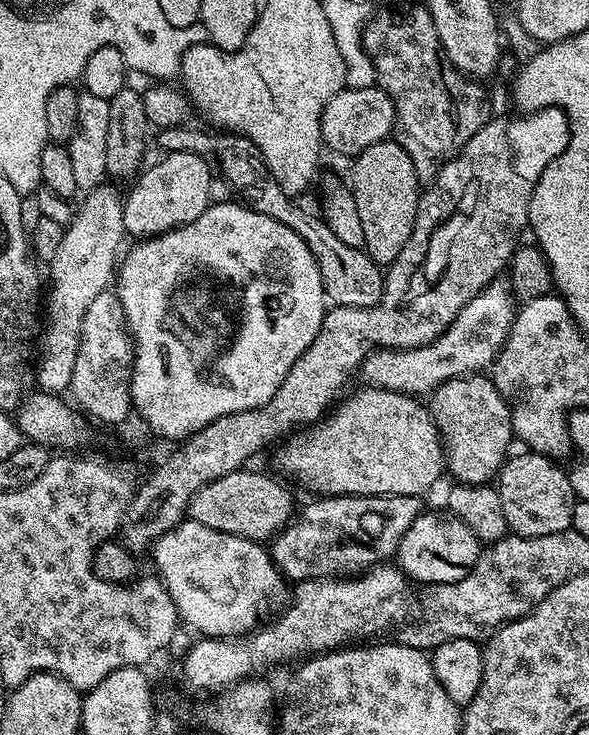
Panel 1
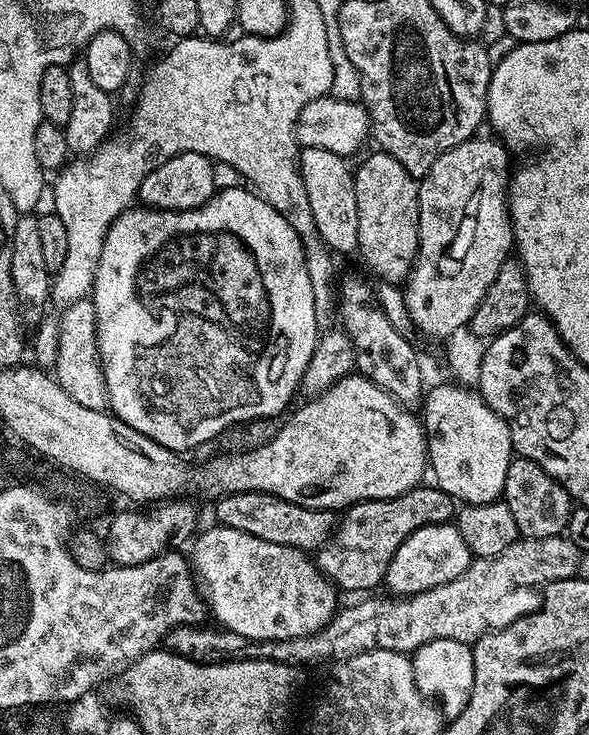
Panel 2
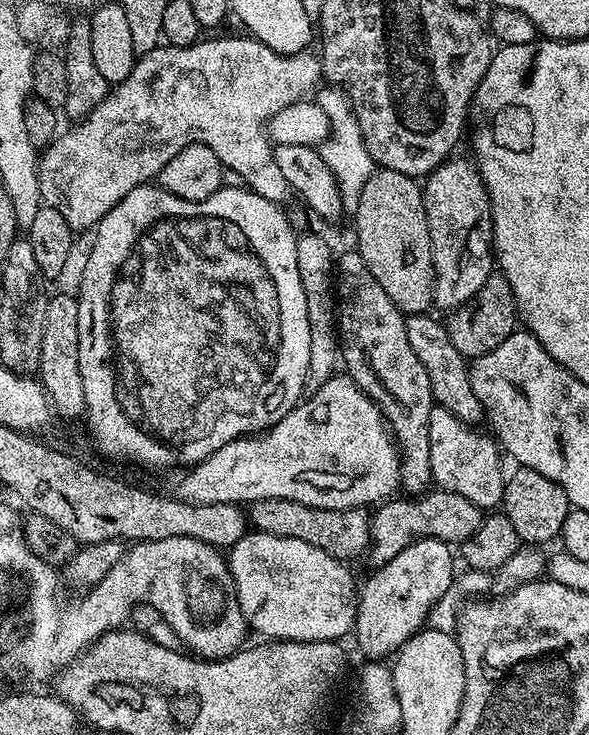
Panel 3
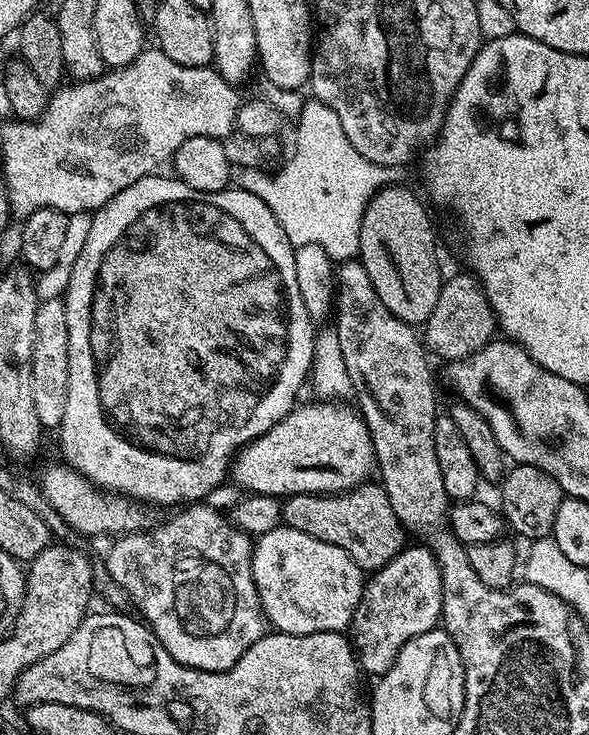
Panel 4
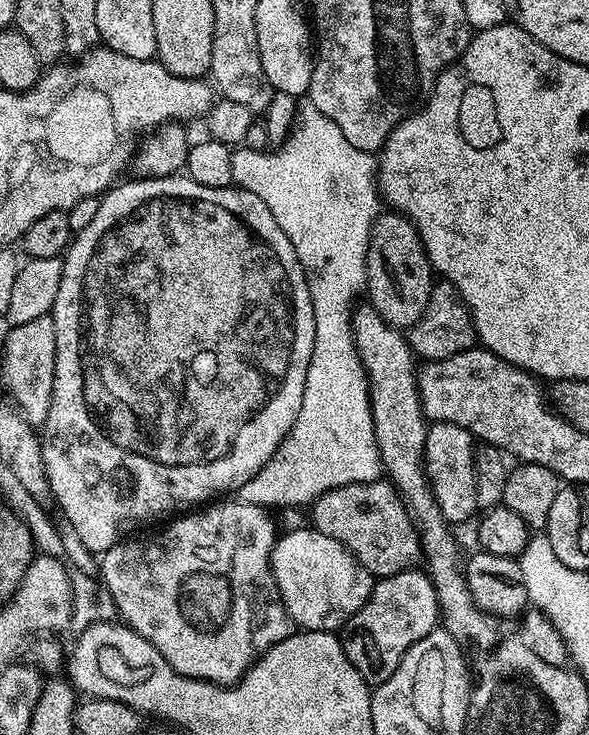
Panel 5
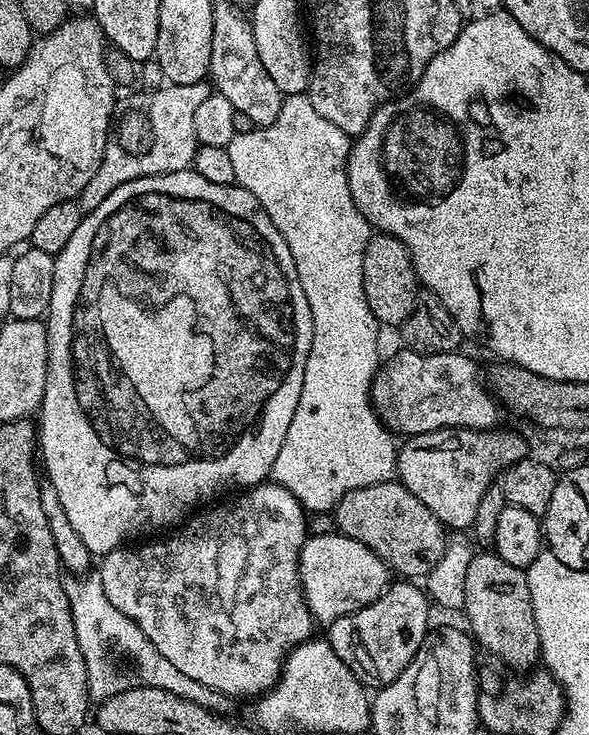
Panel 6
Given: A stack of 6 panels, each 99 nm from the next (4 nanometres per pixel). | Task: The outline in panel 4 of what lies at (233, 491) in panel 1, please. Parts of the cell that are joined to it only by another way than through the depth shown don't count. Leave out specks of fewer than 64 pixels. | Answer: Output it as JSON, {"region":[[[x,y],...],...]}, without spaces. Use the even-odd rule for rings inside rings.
{"region":[[[376,482],[362,483],[349,492],[287,497],[282,504],[282,520],[287,527],[310,534],[310,538],[337,544],[368,574],[386,566],[406,546],[406,529],[394,514],[386,490]]]}

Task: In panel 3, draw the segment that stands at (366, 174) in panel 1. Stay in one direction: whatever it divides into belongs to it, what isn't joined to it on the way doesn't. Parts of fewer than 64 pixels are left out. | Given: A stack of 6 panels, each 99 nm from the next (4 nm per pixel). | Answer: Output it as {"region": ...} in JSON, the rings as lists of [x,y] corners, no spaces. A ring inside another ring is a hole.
{"region":[[[377,167],[354,206],[355,247],[362,254],[362,262],[366,262],[370,274],[378,278],[378,286],[390,294],[405,314],[428,312],[434,304],[436,275],[423,200],[421,185],[413,177]]]}

